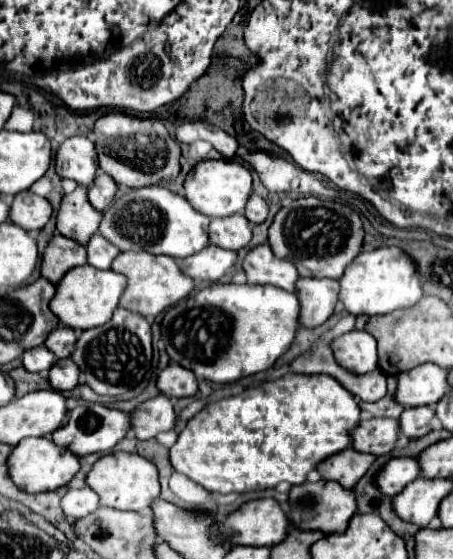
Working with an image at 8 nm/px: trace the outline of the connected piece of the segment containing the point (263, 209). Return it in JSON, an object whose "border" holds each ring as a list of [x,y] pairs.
{"border":[[[253,194],[253,196],[249,198],[247,206],[245,206],[245,216],[247,216],[247,220],[249,220],[251,224],[261,224],[261,222],[265,222],[267,214],[269,214],[267,202],[265,202],[261,196]]]}

